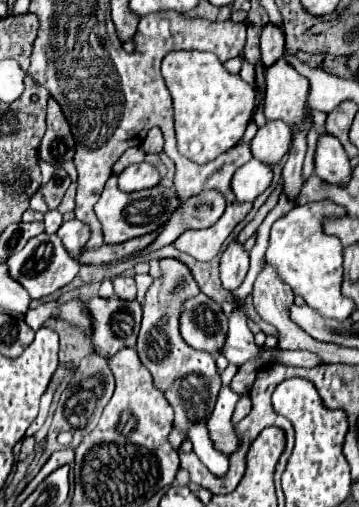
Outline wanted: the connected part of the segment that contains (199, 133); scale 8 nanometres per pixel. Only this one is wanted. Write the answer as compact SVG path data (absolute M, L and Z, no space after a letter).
M200 51L168 53L162 61L162 77L174 101L178 149L184 157L202 165L242 139L256 107L256 93L240 75L228 73L216 55Z

